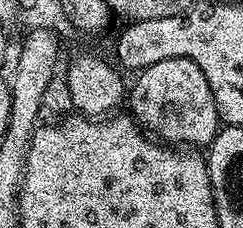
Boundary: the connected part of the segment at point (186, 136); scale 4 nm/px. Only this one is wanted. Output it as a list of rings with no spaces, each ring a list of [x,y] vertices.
[[[166,58],[139,73],[136,85],[130,88],[131,115],[153,137],[172,146],[207,146],[221,127],[216,99],[206,82],[206,74],[198,70],[190,58]]]

